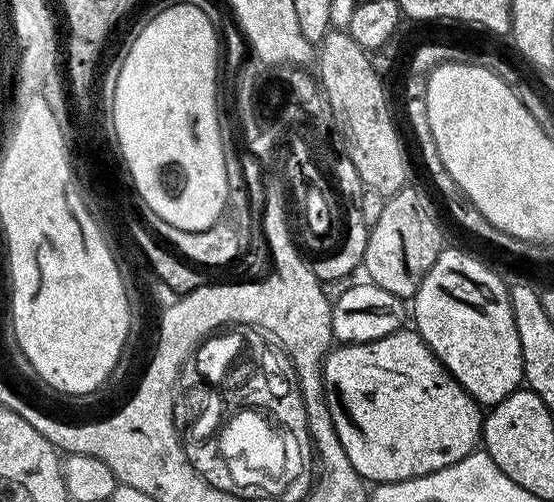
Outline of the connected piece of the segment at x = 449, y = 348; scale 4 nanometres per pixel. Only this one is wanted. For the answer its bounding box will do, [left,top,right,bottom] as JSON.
[411,249,525,408]

